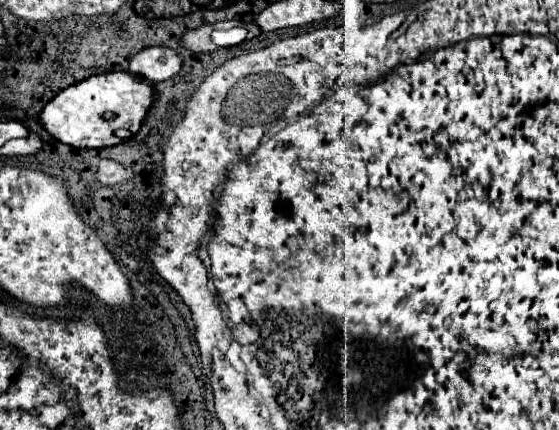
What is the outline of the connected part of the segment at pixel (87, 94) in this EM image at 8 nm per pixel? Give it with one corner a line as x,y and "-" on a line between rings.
129,71
91,75
53,97
41,111
41,123
57,141
75,149
111,147
123,141
121,137
115,137
117,129
129,129
135,135
143,127
155,97
155,85
141,75
133,75

